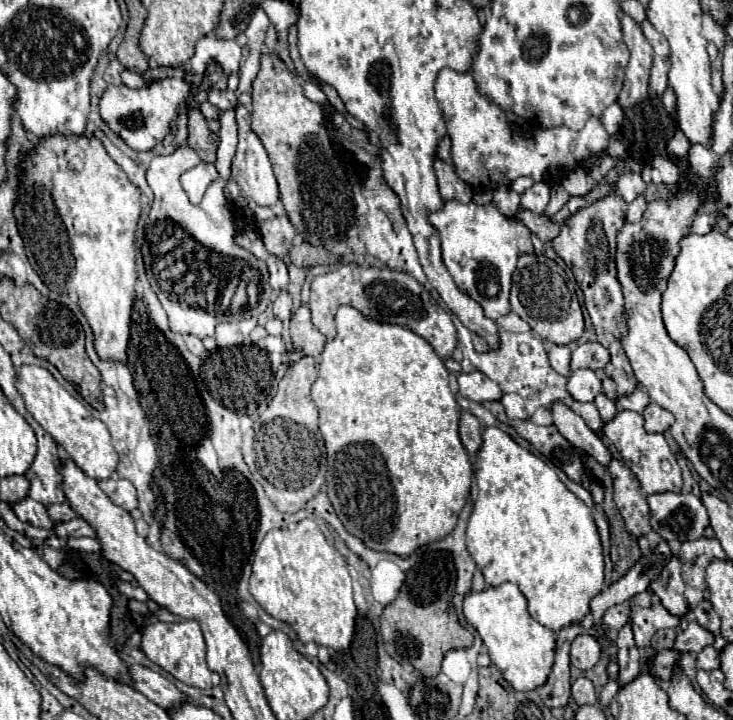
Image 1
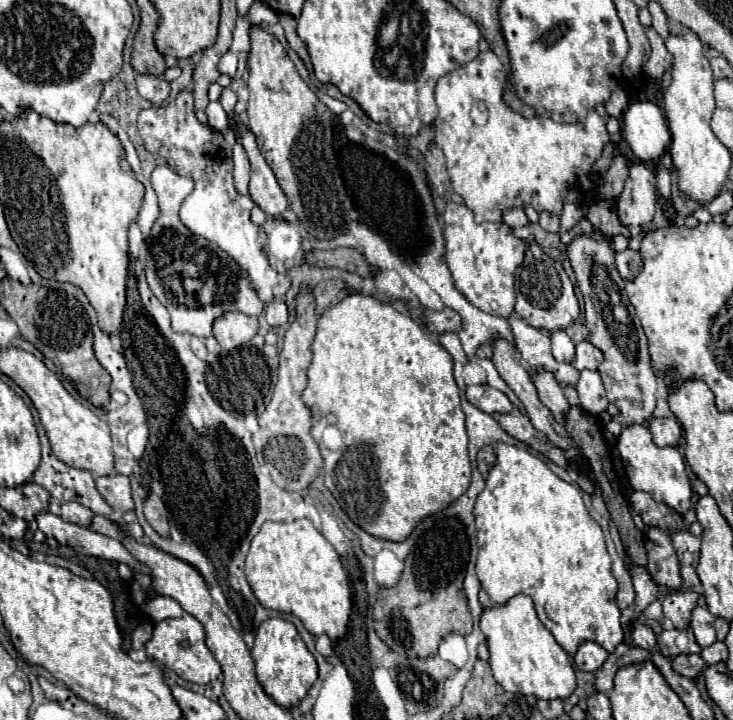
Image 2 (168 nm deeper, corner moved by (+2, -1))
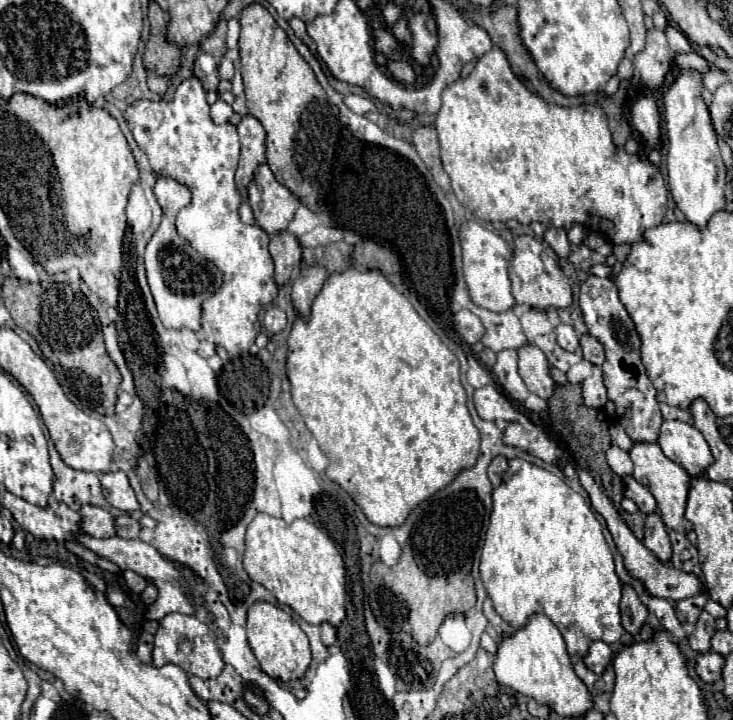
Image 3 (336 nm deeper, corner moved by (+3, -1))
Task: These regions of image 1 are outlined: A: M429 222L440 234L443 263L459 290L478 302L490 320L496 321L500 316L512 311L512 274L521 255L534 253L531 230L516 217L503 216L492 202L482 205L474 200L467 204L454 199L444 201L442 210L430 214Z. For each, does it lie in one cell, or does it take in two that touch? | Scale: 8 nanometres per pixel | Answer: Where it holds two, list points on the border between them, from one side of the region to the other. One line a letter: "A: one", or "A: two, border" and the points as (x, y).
A: one

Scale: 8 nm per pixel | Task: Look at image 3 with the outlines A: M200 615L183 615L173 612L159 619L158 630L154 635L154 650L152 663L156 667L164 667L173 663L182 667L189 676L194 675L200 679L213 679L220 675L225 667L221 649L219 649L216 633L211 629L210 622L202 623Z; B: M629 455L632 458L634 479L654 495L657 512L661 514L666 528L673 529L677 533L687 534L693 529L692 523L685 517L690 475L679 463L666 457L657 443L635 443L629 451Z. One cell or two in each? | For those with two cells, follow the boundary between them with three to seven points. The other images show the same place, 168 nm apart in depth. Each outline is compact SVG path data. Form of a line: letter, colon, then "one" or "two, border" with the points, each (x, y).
A: one
B: one

